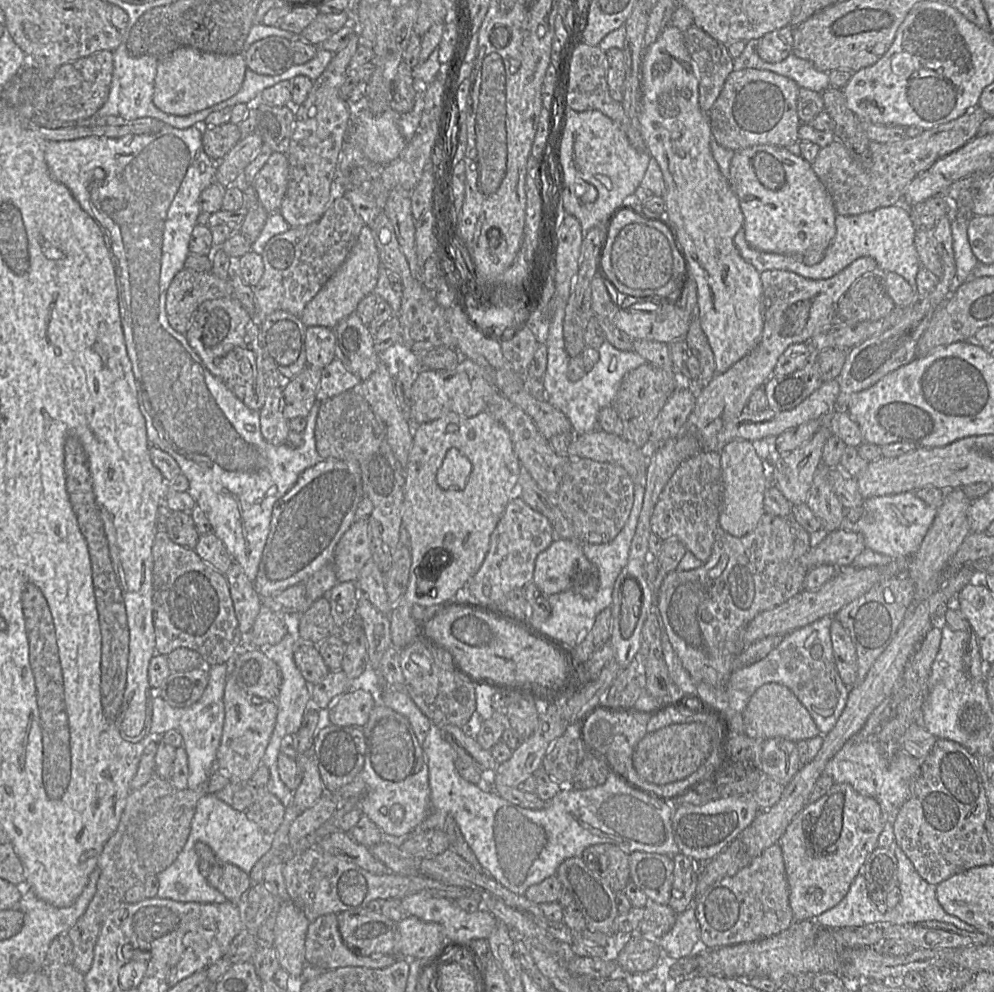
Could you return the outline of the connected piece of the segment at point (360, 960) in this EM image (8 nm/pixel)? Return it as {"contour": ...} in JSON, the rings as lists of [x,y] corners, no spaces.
{"contour":[[[337,914],[318,917],[308,925],[305,940],[306,965],[329,971],[343,967],[383,969],[397,958],[388,954],[355,955],[343,942],[338,928]]]}

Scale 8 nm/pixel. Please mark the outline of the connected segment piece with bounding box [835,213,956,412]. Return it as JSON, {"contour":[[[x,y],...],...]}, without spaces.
{"contour":[[[952,213],[942,217],[936,224],[934,236],[943,265],[943,275],[937,279],[933,291],[924,298],[918,298],[906,308],[900,321],[884,333],[872,337],[850,349],[842,372],[838,377],[840,393],[835,411],[847,412],[849,401],[855,393],[866,390],[887,374],[909,364],[917,357],[917,345],[938,308],[947,300],[956,285],[956,266],[951,232]]]}

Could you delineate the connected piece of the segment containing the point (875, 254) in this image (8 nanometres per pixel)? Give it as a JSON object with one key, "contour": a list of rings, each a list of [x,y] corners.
{"contour":[[[896,204],[879,208],[855,216],[838,215],[835,219],[836,234],[821,262],[814,266],[804,264],[804,255],[776,254],[761,252],[749,246],[744,229],[740,229],[734,237],[734,244],[740,256],[751,264],[759,273],[770,270],[783,270],[795,273],[811,280],[832,278],[847,266],[861,257],[873,258],[880,273],[894,272],[903,277],[917,294],[916,277],[921,263],[915,247],[917,226],[911,217],[910,209],[904,204]]]}

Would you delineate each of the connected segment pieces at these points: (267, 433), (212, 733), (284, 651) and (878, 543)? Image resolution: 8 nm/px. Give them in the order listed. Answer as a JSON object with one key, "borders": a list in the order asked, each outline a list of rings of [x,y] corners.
{"borders":[[[[277,386],[267,392],[263,407],[259,410],[263,438],[270,444],[282,445],[290,431],[289,420],[283,413],[283,387]]],[[[226,663],[213,665],[208,668],[209,680],[202,696],[188,707],[175,708],[169,705],[156,692],[152,697],[151,735],[161,737],[169,730],[176,730],[183,738],[183,748],[188,756],[188,789],[197,790],[203,787],[212,771],[216,768],[216,754],[220,744],[223,723],[224,703],[223,695],[227,680]]],[[[293,626],[292,628],[293,630],[288,632],[279,643],[264,648],[266,656],[273,660],[279,667],[282,676],[282,683],[279,694],[275,699],[277,704],[276,723],[269,744],[265,750],[265,754],[262,758],[262,764],[267,766],[270,772],[270,778],[266,784],[266,788],[274,794],[285,807],[292,804],[294,792],[283,783],[278,772],[277,760],[281,753],[280,745],[285,736],[295,735],[298,732],[304,713],[311,703],[311,685],[304,679],[293,658],[294,649],[300,640],[298,639]]],[[[914,491],[864,499],[860,519],[852,523],[844,516],[840,526],[841,530],[861,534],[866,546],[849,566],[856,569],[882,567],[896,558],[911,558],[919,550],[936,514],[937,508],[924,502]]]]}

